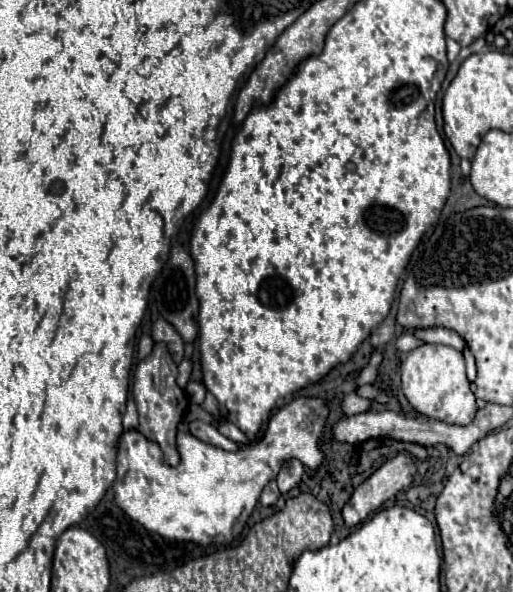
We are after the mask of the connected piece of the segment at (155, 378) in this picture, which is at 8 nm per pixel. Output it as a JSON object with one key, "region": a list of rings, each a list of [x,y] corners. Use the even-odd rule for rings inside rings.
{"region":[[[155,345],[151,355],[145,357],[137,367],[135,367],[135,375],[133,375],[133,399],[139,411],[139,431],[159,443],[165,461],[169,465],[179,465],[179,453],[177,453],[177,445],[175,445],[175,435],[177,435],[177,425],[185,413],[187,407],[187,395],[185,391],[175,383],[177,379],[177,365],[173,363],[167,345]],[[159,361],[167,361],[167,365],[159,363]]]}

